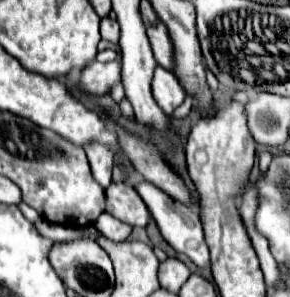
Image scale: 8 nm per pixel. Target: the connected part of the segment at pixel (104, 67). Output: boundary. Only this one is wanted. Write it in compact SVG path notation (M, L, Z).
M93 60L89 66L83 68L83 76L81 76L81 88L91 94L91 96L103 96L105 92L111 90L111 86L115 82L119 82L119 72L121 72L121 64L119 60L113 62L99 62Z

